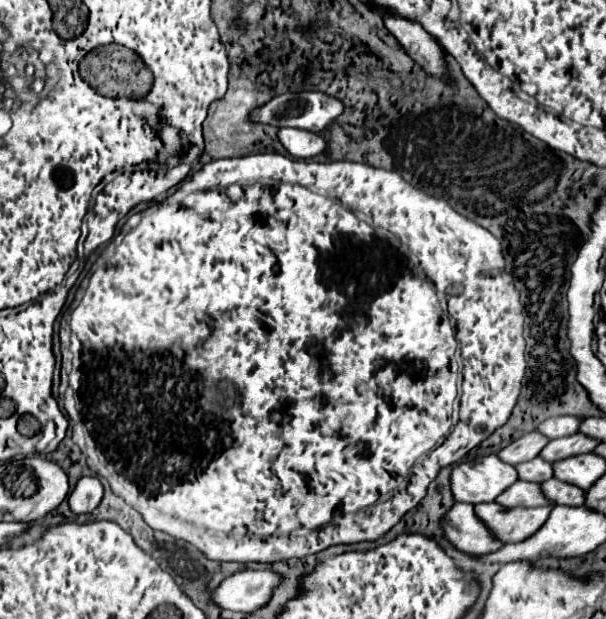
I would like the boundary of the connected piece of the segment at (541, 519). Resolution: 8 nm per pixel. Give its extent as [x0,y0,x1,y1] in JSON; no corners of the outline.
[474,502,552,542]

